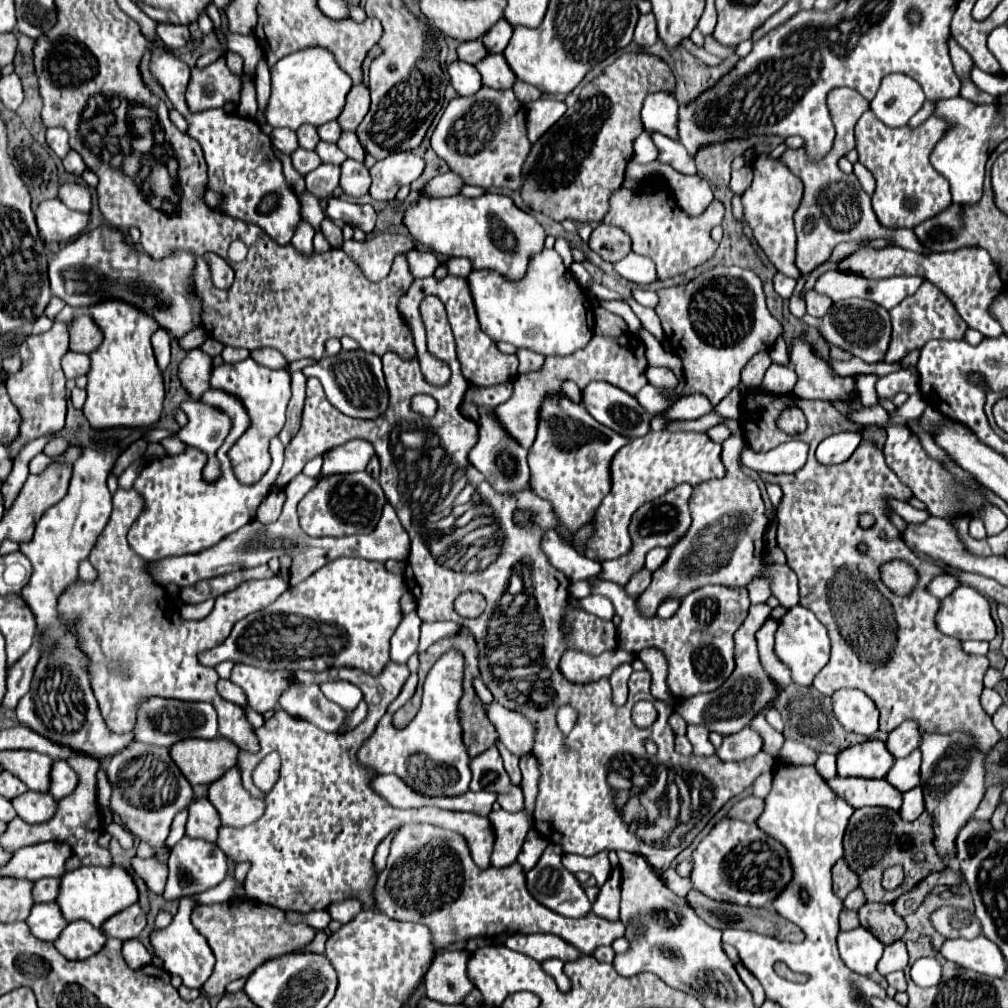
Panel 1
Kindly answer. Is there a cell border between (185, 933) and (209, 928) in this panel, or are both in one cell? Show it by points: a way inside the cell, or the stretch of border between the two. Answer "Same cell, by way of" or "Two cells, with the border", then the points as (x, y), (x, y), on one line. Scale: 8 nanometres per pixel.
Two cells, with the border (196, 905), (192, 910), (192, 924), (204, 936), (216, 959), (212, 974), (204, 982), (202, 990)

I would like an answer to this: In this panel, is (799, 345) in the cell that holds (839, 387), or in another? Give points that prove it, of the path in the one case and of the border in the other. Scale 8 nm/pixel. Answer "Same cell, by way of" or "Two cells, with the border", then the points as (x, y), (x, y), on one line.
Same cell, by way of (811, 373)

